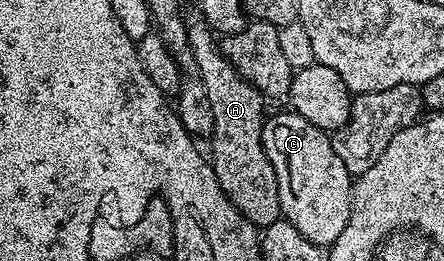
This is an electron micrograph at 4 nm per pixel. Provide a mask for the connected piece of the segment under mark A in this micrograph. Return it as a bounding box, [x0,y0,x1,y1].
[187,20,279,228]

